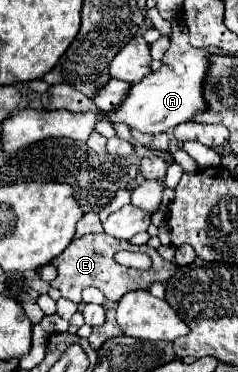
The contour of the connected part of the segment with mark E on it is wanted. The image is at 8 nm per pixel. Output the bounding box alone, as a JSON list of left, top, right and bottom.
[50,232,176,304]

